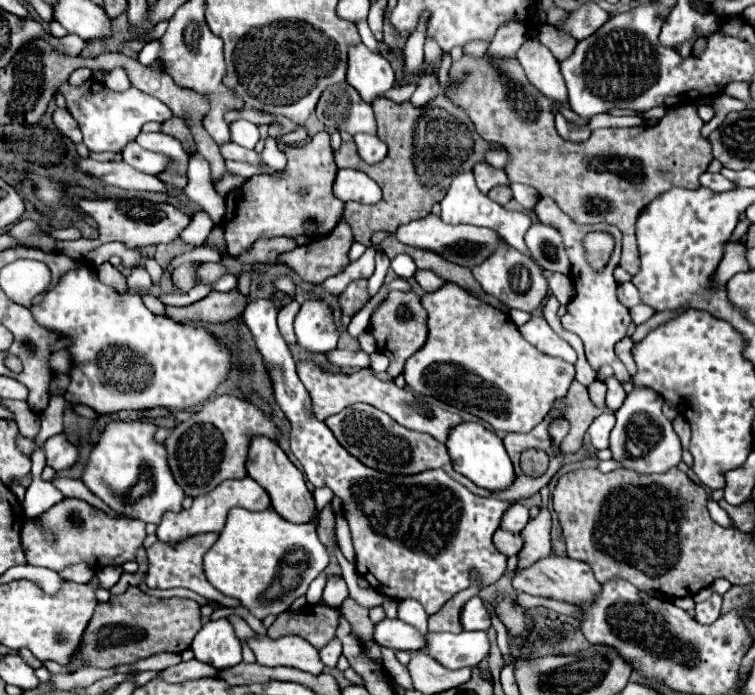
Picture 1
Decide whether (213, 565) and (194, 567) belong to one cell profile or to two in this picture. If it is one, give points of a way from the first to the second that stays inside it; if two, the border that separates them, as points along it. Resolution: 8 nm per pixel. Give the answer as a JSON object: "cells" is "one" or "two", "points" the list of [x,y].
{"cells":"two","points":[[219,533],[218,541],[206,552],[206,555],[203,555],[204,572],[208,582],[216,590],[219,590],[223,595],[237,598],[241,605]]}

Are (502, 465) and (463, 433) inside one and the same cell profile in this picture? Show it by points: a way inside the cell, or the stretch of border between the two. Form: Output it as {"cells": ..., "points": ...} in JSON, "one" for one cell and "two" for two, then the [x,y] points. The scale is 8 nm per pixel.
{"cells":"one","points":[[479,448]]}

